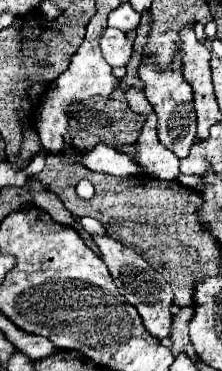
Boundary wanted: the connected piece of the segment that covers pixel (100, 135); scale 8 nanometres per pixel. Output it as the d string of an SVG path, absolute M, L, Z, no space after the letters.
M134 46L134 56L130 64L126 66L126 76L120 80L118 84L120 88L116 88L116 92L112 92L110 96L92 96L88 100L68 104L68 136L72 138L72 144L76 148L92 148L92 144L98 144L98 142L104 142L112 148L122 146L122 144L136 144L140 136L140 128L146 122L146 116L130 110L124 90L130 86L144 90L144 82L138 78L140 58L142 58L142 48Z

